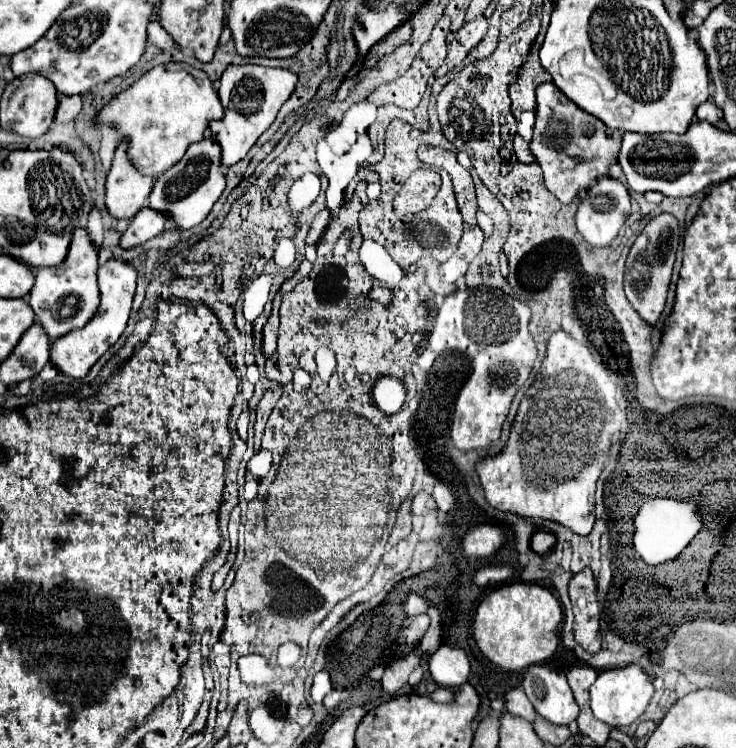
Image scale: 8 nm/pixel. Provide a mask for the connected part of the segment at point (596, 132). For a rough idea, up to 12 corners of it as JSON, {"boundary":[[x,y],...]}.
{"boundary":[[554,83],[536,89],[530,151],[572,203],[618,161],[622,135]]}

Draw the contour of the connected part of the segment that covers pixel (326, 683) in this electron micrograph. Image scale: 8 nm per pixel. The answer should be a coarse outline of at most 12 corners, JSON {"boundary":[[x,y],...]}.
{"boundary":[[328,671],[314,675],[312,691],[314,703],[322,703],[332,689]]}

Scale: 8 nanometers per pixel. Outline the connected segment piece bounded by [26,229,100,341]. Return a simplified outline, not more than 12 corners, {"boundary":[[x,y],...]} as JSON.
{"boundary":[[76,229],[26,295],[50,341],[98,309],[98,251]]}

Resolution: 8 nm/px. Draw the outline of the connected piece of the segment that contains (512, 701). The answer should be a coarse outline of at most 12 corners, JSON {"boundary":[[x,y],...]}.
{"boundary":[[520,687],[506,691],[506,709],[532,723],[536,709]]}

